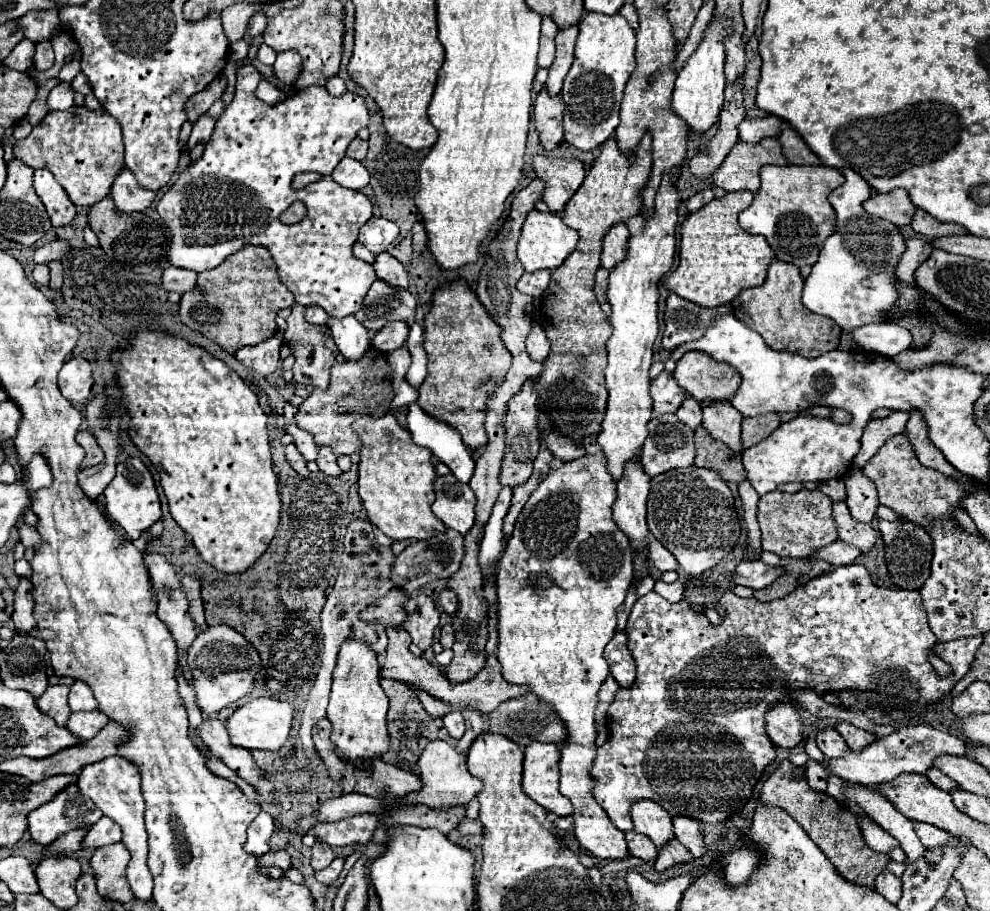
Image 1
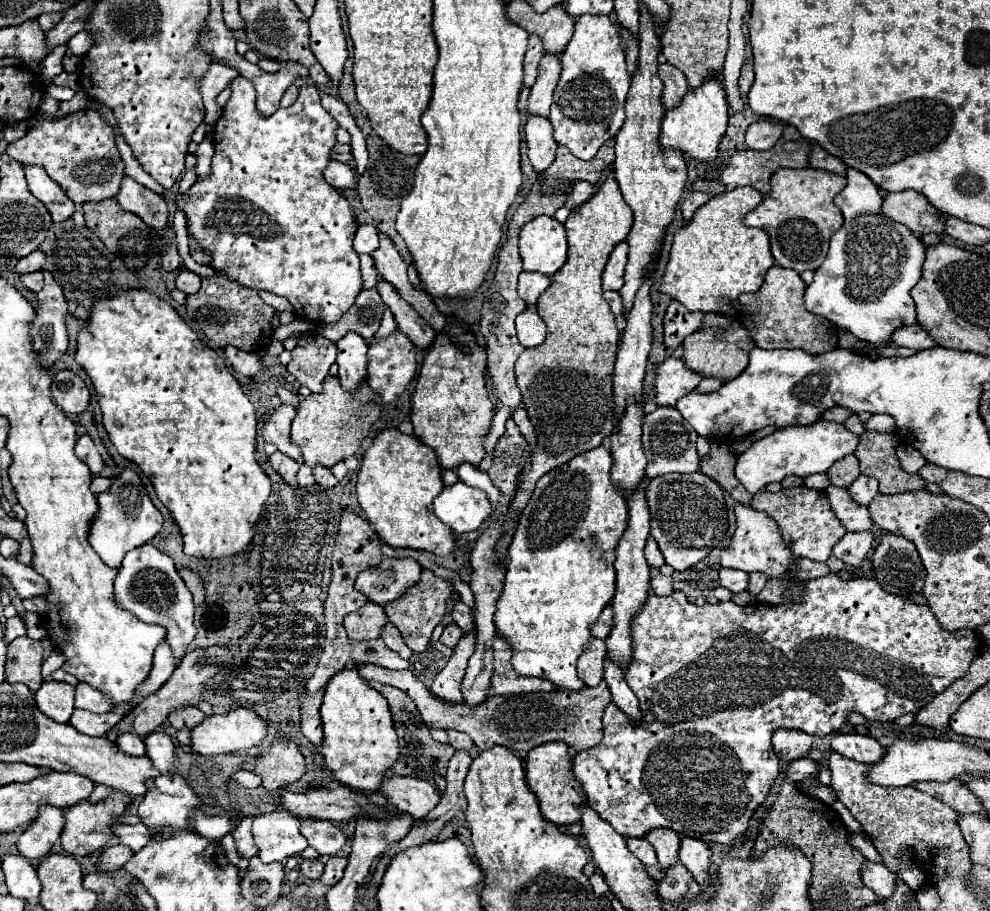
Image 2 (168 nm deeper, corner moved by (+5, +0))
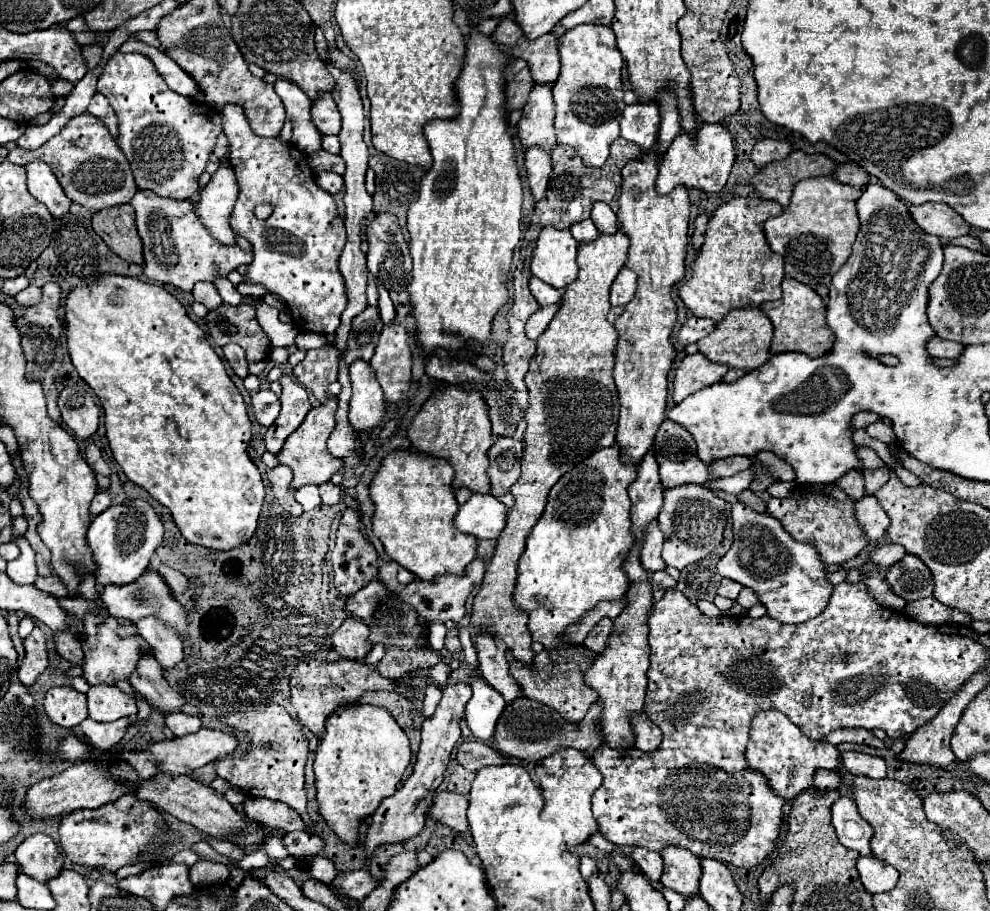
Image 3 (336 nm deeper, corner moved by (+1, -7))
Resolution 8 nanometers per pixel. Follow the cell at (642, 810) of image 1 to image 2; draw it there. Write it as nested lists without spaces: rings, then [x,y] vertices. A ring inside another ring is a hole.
[[[657,829],[653,833],[647,833],[645,839],[655,847],[657,859],[659,859],[659,867],[661,869],[669,869],[675,863],[679,863],[679,845],[681,839],[675,831],[667,831],[667,829]]]

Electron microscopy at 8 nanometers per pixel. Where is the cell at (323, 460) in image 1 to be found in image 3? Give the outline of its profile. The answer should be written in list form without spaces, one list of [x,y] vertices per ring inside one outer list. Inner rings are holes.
[[[323,482],[323,484],[319,484],[319,492],[321,492],[323,504],[329,504],[329,506],[337,504],[339,498],[341,498],[341,488],[335,486],[333,482]]]

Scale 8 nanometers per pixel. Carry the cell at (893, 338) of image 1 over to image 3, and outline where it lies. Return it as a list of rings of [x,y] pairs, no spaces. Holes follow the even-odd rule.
[[[933,336],[927,342],[927,352],[929,356],[935,356],[935,358],[957,358],[963,352],[963,348],[965,348],[963,344],[947,342],[947,340],[941,340],[939,336]]]

